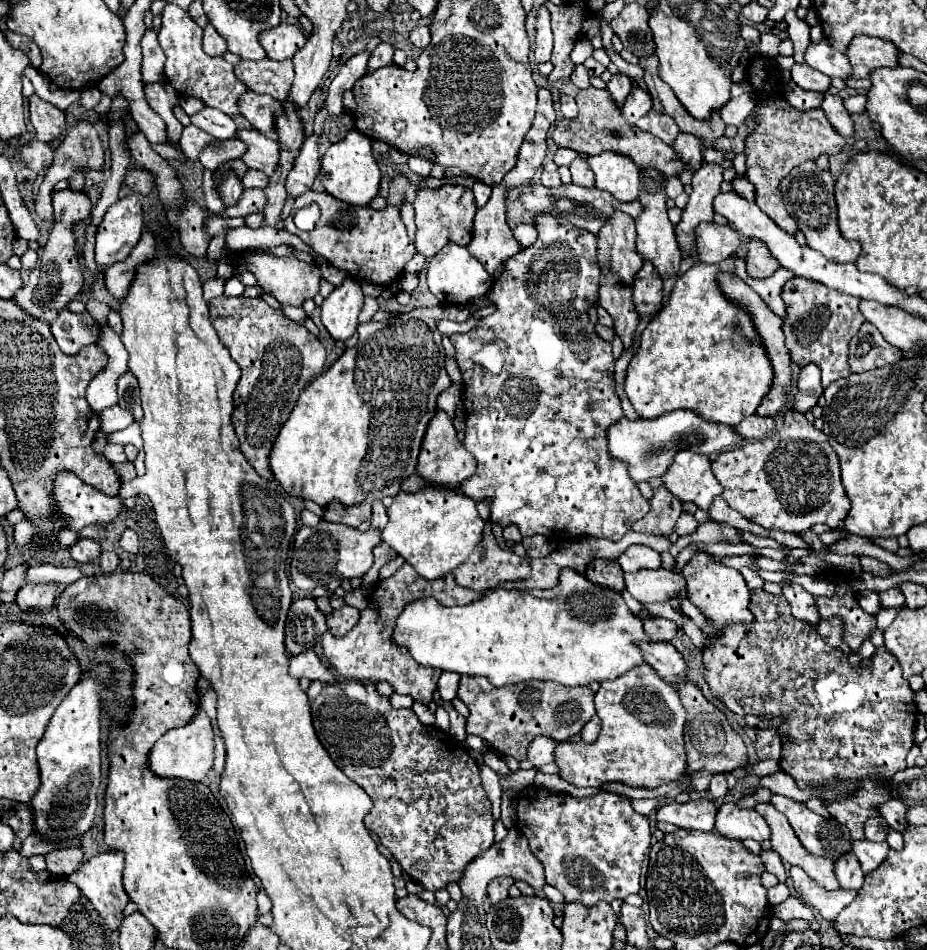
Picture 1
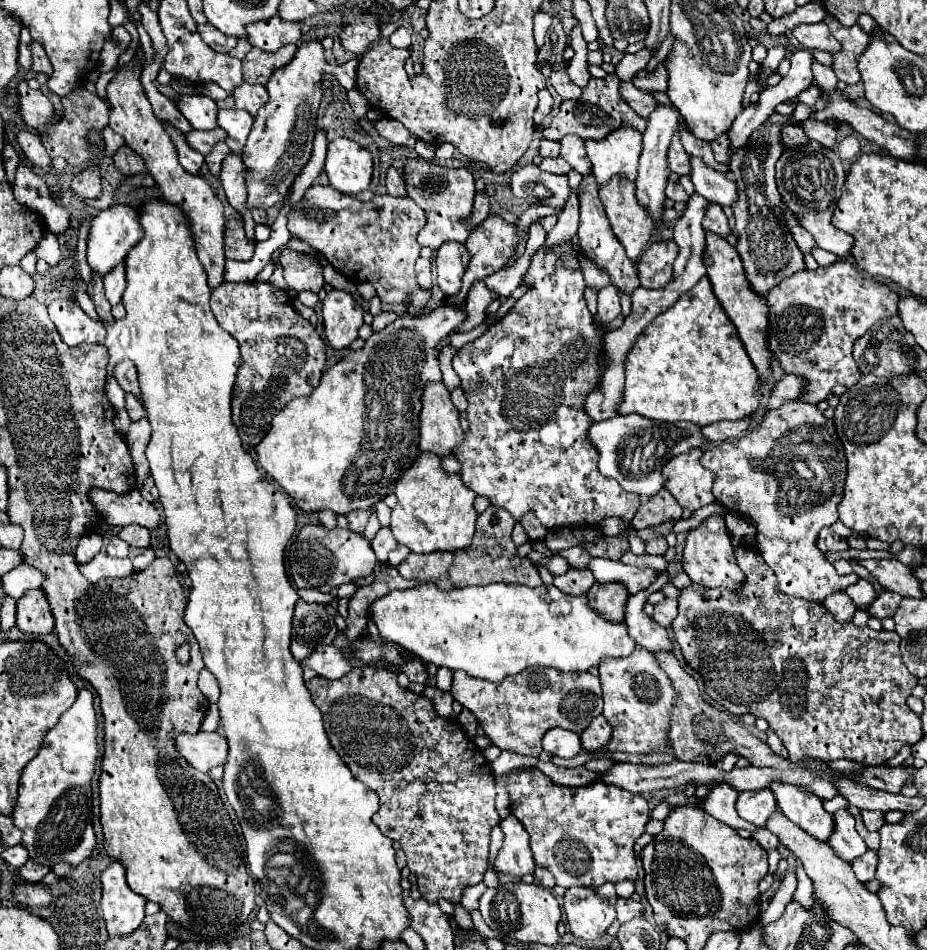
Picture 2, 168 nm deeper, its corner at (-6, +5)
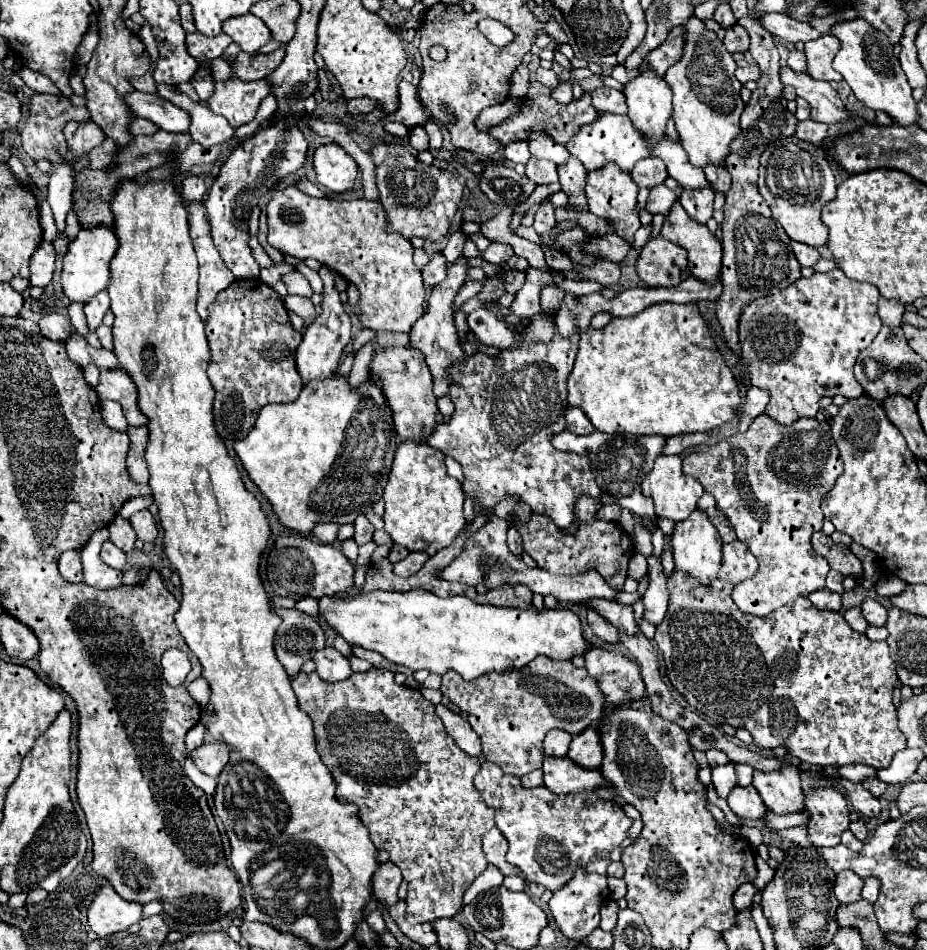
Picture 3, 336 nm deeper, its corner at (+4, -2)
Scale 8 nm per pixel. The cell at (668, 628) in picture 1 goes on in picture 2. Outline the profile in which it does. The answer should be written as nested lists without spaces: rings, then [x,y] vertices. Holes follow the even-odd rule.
[[[666,597],[654,607],[654,621],[662,627],[670,627],[670,621],[676,617],[676,613],[678,613],[678,601]]]

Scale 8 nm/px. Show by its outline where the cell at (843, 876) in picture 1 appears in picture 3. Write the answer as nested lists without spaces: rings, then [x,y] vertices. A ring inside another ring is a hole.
[[[824,786],[808,790],[804,806],[812,814],[812,820],[808,822],[810,842],[818,848],[840,844],[840,836],[850,824],[848,802],[840,788]]]

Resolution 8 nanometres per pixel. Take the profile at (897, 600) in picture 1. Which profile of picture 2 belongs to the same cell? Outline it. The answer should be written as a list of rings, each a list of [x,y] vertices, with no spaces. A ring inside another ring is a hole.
[[[884,591],[884,593],[880,593],[880,595],[874,599],[874,603],[868,607],[868,613],[874,615],[874,617],[878,617],[878,619],[892,617],[900,601],[902,601],[902,597],[900,597],[898,593]]]

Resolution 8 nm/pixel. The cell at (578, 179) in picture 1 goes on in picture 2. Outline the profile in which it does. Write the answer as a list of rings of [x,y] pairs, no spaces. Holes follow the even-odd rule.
[[[574,135],[562,137],[562,141],[560,141],[560,157],[566,159],[580,175],[590,171],[590,161],[586,157],[584,141],[580,137],[574,137]]]

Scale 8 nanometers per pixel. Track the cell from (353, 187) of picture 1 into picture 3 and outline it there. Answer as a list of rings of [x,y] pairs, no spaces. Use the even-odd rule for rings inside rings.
[[[334,142],[316,148],[314,170],[318,182],[336,194],[350,190],[358,176],[358,164],[354,158]]]

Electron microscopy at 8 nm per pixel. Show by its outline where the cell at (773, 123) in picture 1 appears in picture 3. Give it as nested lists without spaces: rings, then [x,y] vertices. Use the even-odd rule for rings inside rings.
[[[792,242],[792,250],[794,250],[794,256],[800,262],[800,266],[814,266],[816,260],[820,258],[816,248],[806,248],[802,242]]]

